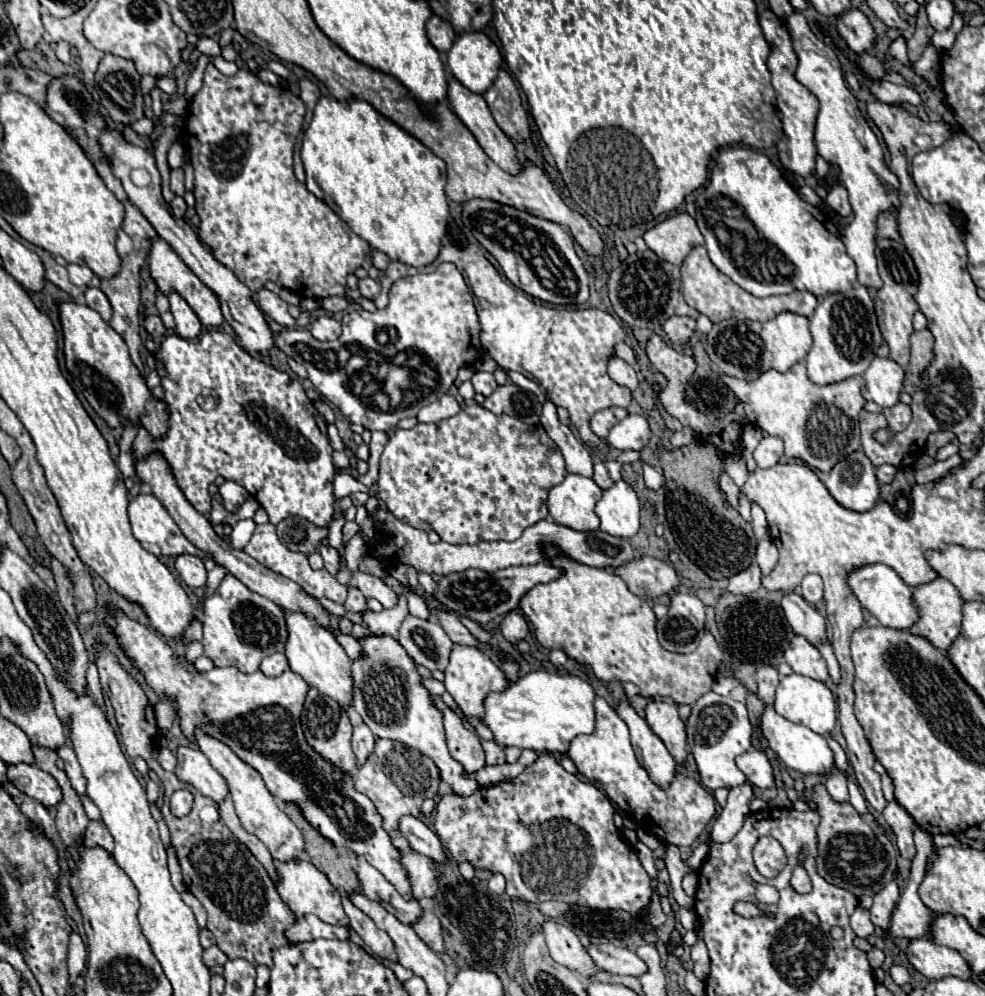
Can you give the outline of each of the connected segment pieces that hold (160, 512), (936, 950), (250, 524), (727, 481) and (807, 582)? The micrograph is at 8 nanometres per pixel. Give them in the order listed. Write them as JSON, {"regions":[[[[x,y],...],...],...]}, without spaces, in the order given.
{"regions":[[[[139,494],[129,502],[129,520],[133,528],[133,536],[139,540],[139,544],[153,552],[155,556],[179,556],[179,554],[193,554],[199,558],[209,558],[209,552],[203,552],[195,548],[179,530],[175,520],[169,516],[169,512],[163,508],[163,504],[153,494]]],[[[915,938],[907,944],[909,964],[929,980],[941,980],[945,976],[957,976],[969,980],[969,964],[947,946],[933,944],[929,938]]],[[[251,518],[247,520],[239,520],[231,532],[229,538],[229,545],[233,549],[243,549],[249,542],[249,538],[252,537],[255,530],[255,522]]],[[[721,474],[721,480],[719,480],[719,486],[721,486],[721,490],[727,494],[727,502],[733,506],[733,508],[737,508],[737,486],[733,484],[733,480],[727,476],[727,474]]],[[[807,574],[801,582],[801,592],[803,592],[803,598],[809,604],[821,602],[821,598],[823,598],[823,580],[821,580],[821,576],[819,574]]]]}

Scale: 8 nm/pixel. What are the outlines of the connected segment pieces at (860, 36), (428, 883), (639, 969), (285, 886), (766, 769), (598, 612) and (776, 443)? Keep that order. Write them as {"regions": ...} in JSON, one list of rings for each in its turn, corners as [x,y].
{"regions":[[[[861,10],[843,12],[839,16],[837,30],[845,38],[845,42],[849,44],[849,48],[853,52],[857,52],[857,54],[869,50],[875,44],[875,38],[877,38],[871,22],[867,20],[867,16]]],[[[411,852],[407,856],[403,856],[401,864],[405,866],[411,886],[413,886],[413,894],[417,900],[421,898],[433,898],[433,894],[437,892],[437,868],[429,862],[429,858]]],[[[591,944],[587,946],[587,950],[597,966],[611,974],[641,976],[647,972],[647,964],[631,950],[623,950],[613,944]]],[[[301,860],[301,862],[275,862],[277,872],[281,874],[281,882],[277,884],[277,892],[281,894],[283,902],[301,918],[307,914],[317,916],[319,920],[333,924],[333,926],[347,926],[349,918],[345,918],[343,906],[341,906],[341,896],[339,892],[331,886],[331,882],[325,878],[325,874],[321,874],[309,860]]],[[[749,750],[737,758],[737,768],[747,776],[747,780],[757,788],[771,788],[773,782],[773,770],[767,760],[767,756],[759,750]]],[[[547,546],[545,554],[551,558],[551,564],[561,566],[565,574],[549,584],[537,584],[521,598],[521,608],[533,622],[541,646],[559,648],[579,664],[591,666],[603,682],[633,682],[645,698],[669,696],[675,704],[693,706],[711,690],[723,652],[709,630],[705,630],[695,652],[669,652],[657,640],[657,618],[651,604],[635,596],[617,574],[605,568],[577,564],[561,556],[555,546]]],[[[765,436],[759,446],[753,452],[753,460],[757,462],[759,468],[771,468],[779,462],[779,458],[783,456],[783,446],[779,438],[773,436]]]]}

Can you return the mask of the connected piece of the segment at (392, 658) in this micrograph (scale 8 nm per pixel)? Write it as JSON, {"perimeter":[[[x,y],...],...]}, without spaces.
{"perimeter":[[[369,636],[361,640],[361,646],[365,646],[365,658],[353,662],[353,708],[361,714],[363,722],[379,738],[397,740],[431,758],[441,772],[441,780],[449,784],[455,794],[473,794],[479,784],[465,778],[463,766],[449,754],[441,712],[431,704],[431,694],[421,684],[421,676],[405,648],[391,636]]]}

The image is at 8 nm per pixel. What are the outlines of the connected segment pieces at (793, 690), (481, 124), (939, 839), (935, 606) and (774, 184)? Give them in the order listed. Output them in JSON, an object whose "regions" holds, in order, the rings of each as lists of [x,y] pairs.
{"regions":[[[[791,674],[791,676],[781,678],[781,682],[777,686],[777,694],[775,694],[775,712],[795,724],[803,724],[803,726],[811,728],[817,734],[829,734],[837,724],[835,698],[833,698],[831,690],[823,682],[817,682],[809,676],[801,676],[801,674]]],[[[455,78],[449,80],[449,104],[453,108],[453,112],[461,118],[461,122],[471,130],[471,134],[475,136],[475,140],[479,142],[479,146],[485,150],[485,154],[497,164],[501,166],[505,172],[509,174],[519,174],[521,172],[521,162],[517,158],[517,150],[515,144],[503,134],[503,130],[497,126],[497,122],[493,120],[493,114],[489,110],[489,106],[485,104],[485,98],[481,94],[475,94],[471,90],[467,90],[463,84],[459,84]]],[[[953,834],[933,835],[933,843],[936,848],[945,847],[948,845],[957,845],[957,846],[963,846],[963,848],[969,848],[967,844],[963,844],[963,842],[959,842],[958,840],[956,840]]],[[[935,578],[933,582],[929,582],[925,586],[917,586],[913,592],[913,598],[915,598],[919,614],[921,614],[915,632],[929,638],[929,642],[933,642],[933,646],[937,646],[939,650],[943,650],[943,652],[949,650],[961,630],[961,608],[965,604],[965,600],[961,598],[959,590],[949,580]]],[[[723,148],[717,156],[715,168],[711,170],[709,186],[705,186],[695,204],[695,220],[701,234],[705,236],[705,248],[711,262],[753,296],[763,298],[799,290],[821,298],[835,292],[841,294],[853,288],[857,282],[855,262],[847,256],[845,246],[835,230],[827,228],[821,210],[801,200],[799,194],[785,182],[779,168],[765,154],[753,148]]]]}

